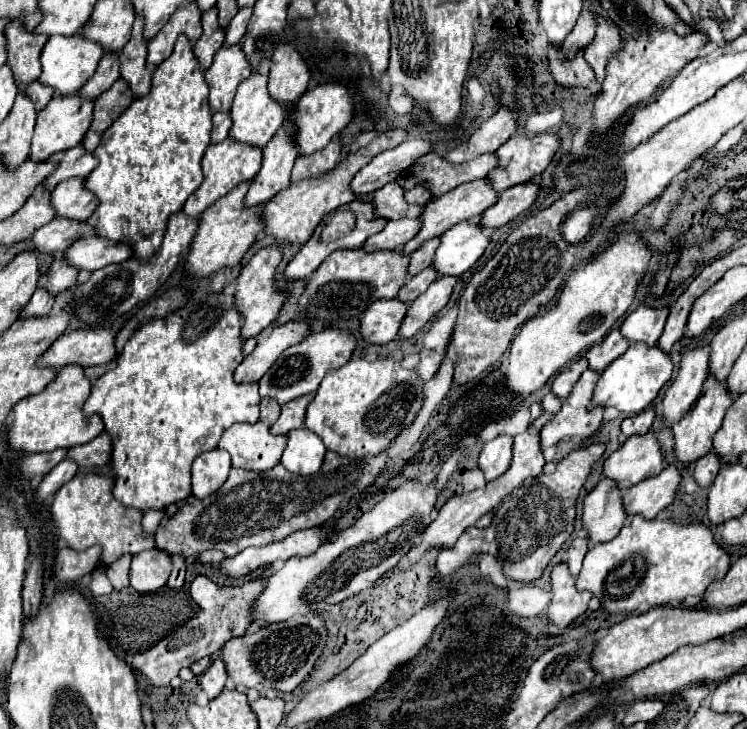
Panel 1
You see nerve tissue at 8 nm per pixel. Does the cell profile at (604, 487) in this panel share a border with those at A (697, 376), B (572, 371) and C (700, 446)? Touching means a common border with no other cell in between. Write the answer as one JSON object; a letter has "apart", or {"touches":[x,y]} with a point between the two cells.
{"A":"apart","B":"apart","C":"apart"}

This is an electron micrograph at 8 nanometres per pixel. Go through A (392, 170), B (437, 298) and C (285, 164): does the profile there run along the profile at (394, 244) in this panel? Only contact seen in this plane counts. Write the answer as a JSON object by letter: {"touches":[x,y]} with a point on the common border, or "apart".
{"A":"apart","B":"apart","C":"apart"}

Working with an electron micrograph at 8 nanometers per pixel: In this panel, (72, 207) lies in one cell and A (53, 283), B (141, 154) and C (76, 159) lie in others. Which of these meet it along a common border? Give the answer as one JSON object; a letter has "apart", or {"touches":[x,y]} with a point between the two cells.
{"A":"apart","B":{"touches":[93,196]},"C":{"touches":[67,180]}}

